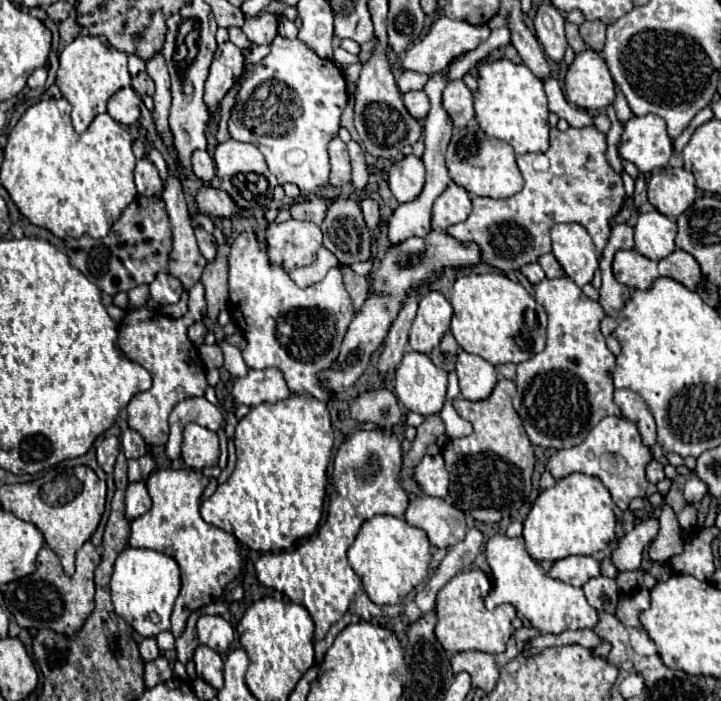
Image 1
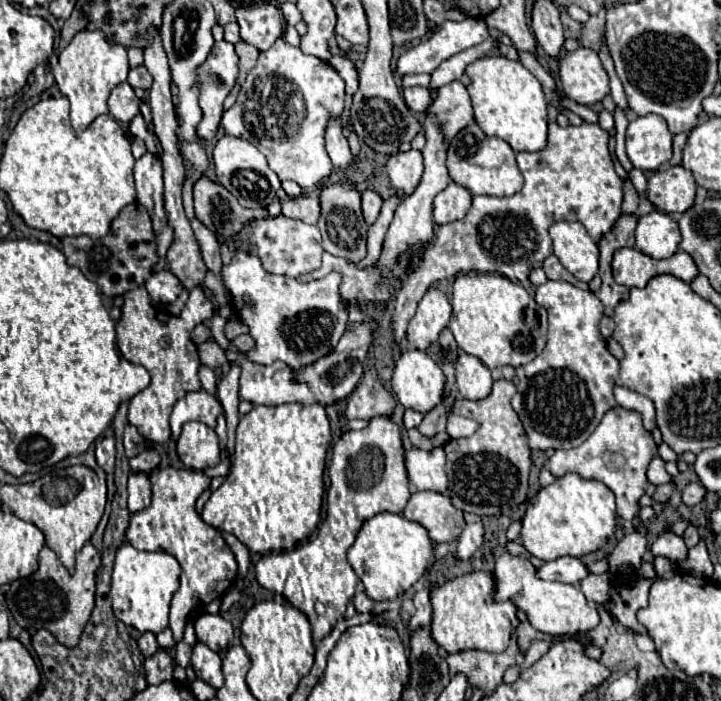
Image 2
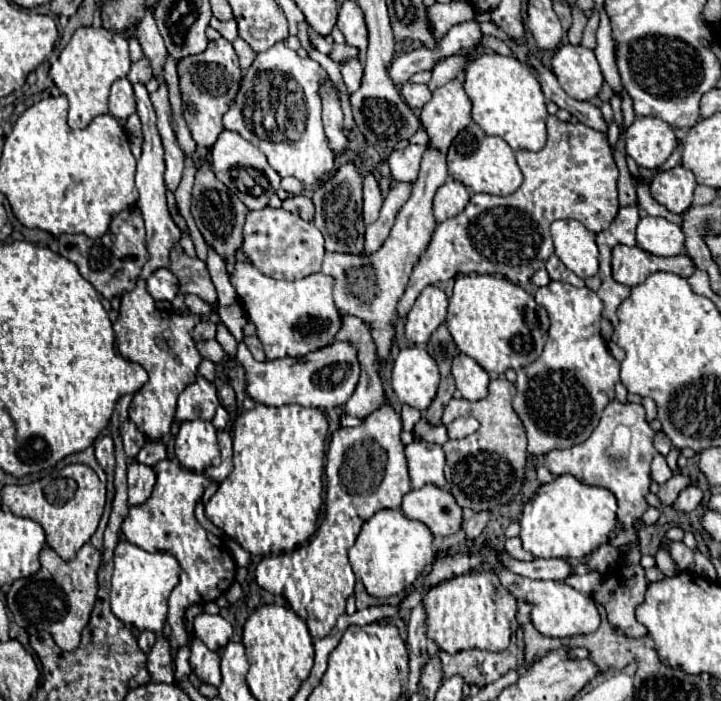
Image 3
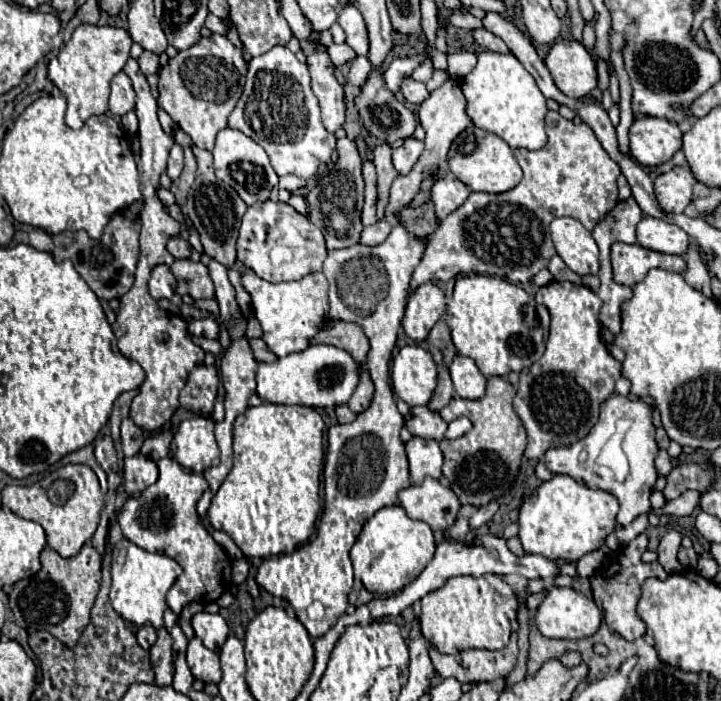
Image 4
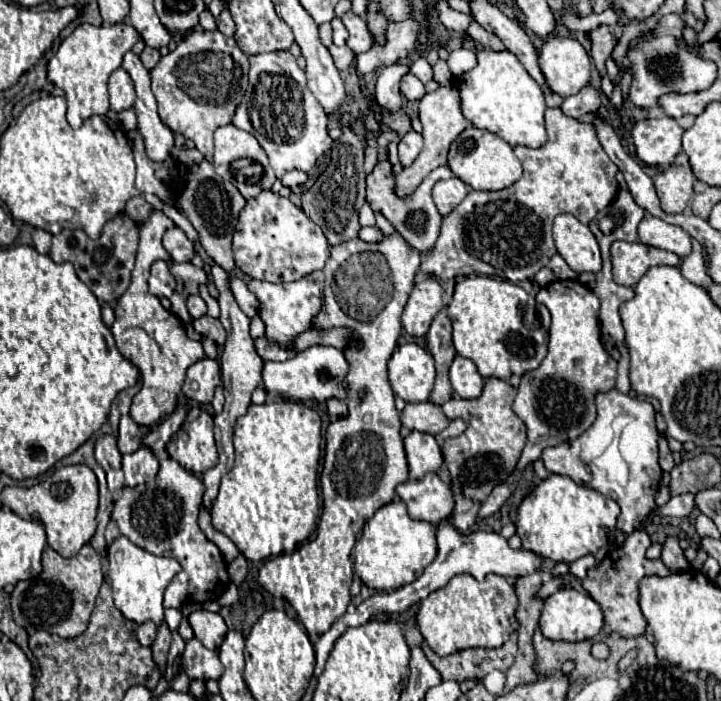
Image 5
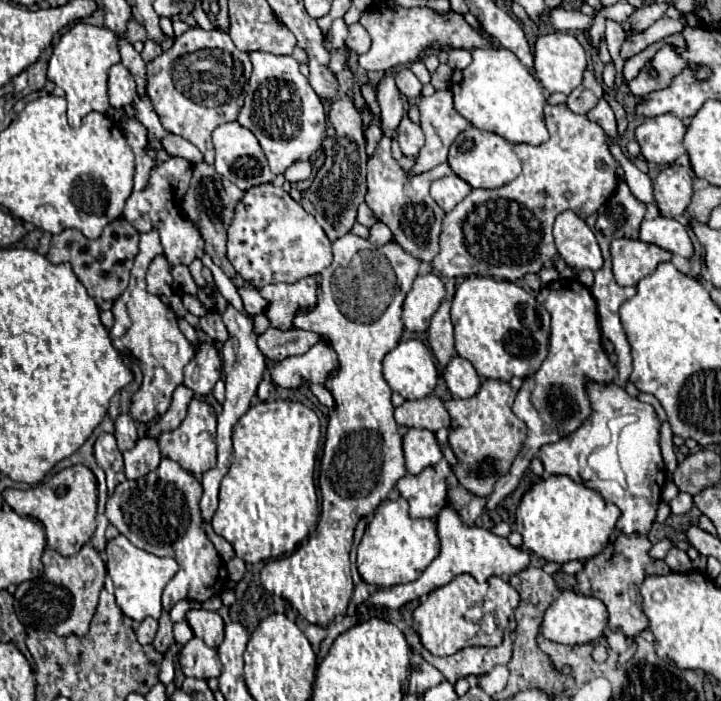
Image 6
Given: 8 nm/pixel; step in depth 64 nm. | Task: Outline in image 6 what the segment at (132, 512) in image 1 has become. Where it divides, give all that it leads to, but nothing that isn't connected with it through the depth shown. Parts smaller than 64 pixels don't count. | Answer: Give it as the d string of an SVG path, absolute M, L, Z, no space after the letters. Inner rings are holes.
M142 436L134 448L124 452L124 474L132 480L152 472L158 468L160 462L160 450L156 440Z

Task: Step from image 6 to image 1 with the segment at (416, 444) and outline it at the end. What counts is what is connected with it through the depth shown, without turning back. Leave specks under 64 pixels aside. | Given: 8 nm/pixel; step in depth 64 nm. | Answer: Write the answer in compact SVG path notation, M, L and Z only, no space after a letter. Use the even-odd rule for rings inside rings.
M442 454L436 456L424 456L412 470L412 478L418 484L420 492L428 496L446 498L448 494L448 472L444 468Z

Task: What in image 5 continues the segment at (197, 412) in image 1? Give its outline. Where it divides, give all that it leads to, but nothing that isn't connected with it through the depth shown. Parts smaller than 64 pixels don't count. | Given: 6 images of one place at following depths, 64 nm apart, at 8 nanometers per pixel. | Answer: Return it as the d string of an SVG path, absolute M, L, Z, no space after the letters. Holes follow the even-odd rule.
M204 356L196 364L192 364L186 372L186 380L182 386L182 394L194 402L208 404L212 402L214 388L220 384L220 366L216 358Z

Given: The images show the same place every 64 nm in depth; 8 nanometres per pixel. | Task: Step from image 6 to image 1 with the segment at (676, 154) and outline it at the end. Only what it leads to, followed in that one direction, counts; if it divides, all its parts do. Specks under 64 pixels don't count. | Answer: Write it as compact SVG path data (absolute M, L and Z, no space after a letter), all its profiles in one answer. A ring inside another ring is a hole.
M634 116L622 132L620 156L632 162L642 174L660 170L672 156L672 140L660 116Z

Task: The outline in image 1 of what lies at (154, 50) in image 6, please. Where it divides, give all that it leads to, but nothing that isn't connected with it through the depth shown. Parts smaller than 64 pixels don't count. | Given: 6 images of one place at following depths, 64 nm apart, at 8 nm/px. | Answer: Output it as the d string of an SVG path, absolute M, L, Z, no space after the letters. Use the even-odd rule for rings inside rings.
M140 72L138 76L132 78L132 88L138 92L138 94L154 94L154 84L152 84L152 78L146 74L146 72Z

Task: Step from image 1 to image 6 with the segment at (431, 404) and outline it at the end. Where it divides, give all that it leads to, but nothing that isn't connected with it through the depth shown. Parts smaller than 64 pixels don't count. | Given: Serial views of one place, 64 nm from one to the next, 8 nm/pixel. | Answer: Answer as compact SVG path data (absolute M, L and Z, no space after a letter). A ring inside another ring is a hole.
M402 340L384 356L384 378L388 386L406 400L428 396L438 384L438 372L430 348L418 340Z

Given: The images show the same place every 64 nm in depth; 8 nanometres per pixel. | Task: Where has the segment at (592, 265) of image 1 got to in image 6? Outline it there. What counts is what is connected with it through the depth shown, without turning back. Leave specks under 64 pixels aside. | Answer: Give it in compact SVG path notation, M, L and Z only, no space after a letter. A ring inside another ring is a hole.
M572 210L558 214L554 222L554 240L558 256L576 270L602 268L602 254L596 236L588 224Z

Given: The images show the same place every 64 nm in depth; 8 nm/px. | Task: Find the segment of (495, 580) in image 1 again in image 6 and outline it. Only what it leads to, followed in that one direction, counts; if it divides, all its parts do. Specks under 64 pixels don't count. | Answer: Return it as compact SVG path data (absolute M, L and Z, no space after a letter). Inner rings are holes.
M562 592L558 600L554 600L542 620L542 634L558 644L588 644L598 640L604 634L608 624L608 612L602 600L592 596L582 596L578 592Z

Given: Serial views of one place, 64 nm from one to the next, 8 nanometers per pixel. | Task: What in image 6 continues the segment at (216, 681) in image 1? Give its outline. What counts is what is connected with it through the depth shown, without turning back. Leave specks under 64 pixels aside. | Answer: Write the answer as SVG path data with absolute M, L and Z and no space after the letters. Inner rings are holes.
M192 638L182 650L180 650L180 666L186 676L192 678L218 678L222 672L222 664L218 660L218 654L214 648L208 648L204 640Z

